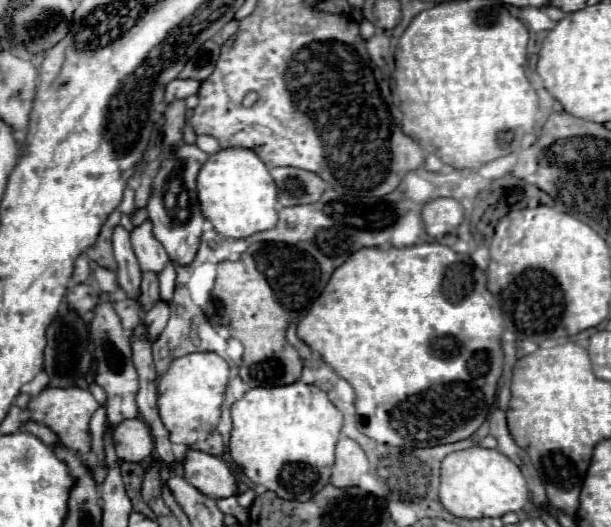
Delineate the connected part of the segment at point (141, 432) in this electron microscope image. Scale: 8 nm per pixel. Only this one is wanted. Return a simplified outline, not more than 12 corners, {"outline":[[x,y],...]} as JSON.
{"outline":[[141,419],[113,431],[121,461],[143,461],[155,445]]}

